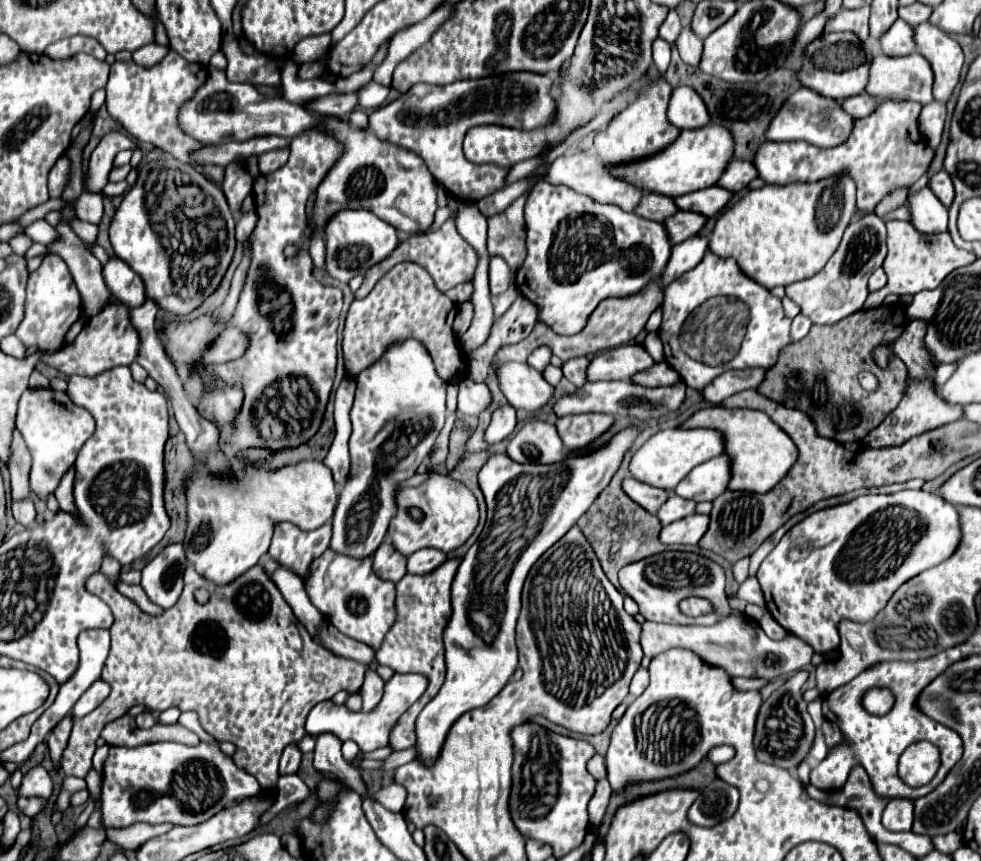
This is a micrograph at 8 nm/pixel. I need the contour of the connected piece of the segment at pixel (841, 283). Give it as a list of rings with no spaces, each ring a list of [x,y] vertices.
[[[875,213],[851,221],[841,239],[841,245],[827,261],[827,265],[817,275],[791,283],[787,287],[787,297],[793,299],[801,307],[801,313],[807,315],[815,325],[833,325],[843,317],[863,309],[863,303],[869,295],[867,279],[877,267],[883,265],[887,255],[885,239],[885,223]]]

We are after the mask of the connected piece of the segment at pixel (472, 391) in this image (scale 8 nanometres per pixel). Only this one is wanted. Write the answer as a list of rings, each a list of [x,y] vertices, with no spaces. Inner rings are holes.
[[[463,379],[459,383],[459,405],[457,411],[465,417],[477,417],[491,403],[491,393],[485,383],[473,383]]]

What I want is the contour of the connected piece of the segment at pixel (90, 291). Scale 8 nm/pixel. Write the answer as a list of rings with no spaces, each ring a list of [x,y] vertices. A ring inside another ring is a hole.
[[[61,223],[55,229],[63,239],[49,245],[49,251],[61,255],[69,263],[73,279],[83,297],[81,317],[91,318],[95,311],[99,311],[99,307],[103,307],[103,299],[107,299],[109,295],[103,275],[99,273],[101,263],[97,261],[97,257],[87,253],[83,241],[71,231],[67,223]]]

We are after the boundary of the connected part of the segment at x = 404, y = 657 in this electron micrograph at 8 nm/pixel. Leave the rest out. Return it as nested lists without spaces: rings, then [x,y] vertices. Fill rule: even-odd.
[[[447,559],[435,571],[427,575],[405,575],[397,587],[397,623],[387,633],[383,645],[377,649],[375,659],[379,665],[391,667],[395,673],[421,673],[427,677],[429,685],[423,695],[407,710],[405,715],[395,723],[389,747],[393,751],[409,749],[415,745],[415,719],[421,709],[437,695],[445,679],[445,647],[443,647],[443,631],[451,617],[451,581],[459,567],[461,559]]]

